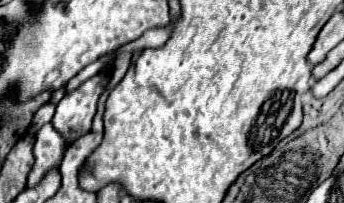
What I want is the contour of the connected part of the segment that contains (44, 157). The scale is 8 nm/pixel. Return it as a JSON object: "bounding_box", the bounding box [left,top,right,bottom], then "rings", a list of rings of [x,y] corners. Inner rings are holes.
{"bounding_box":[28,123,70,187],"rings":[[[52,123],[44,125],[38,133],[36,133],[36,143],[34,143],[34,165],[32,165],[32,171],[28,175],[28,187],[36,187],[44,175],[52,169],[58,169],[62,159],[64,159],[64,153],[66,153],[66,147],[70,143],[64,139],[64,135],[60,131],[54,129]]]}

